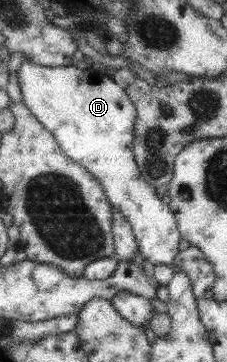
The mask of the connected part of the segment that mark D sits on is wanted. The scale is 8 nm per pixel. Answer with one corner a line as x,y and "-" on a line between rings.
26,60
18,71
18,78
24,96
23,101
44,122
44,126
54,132
56,142
62,148
63,154
80,166
87,167
95,178
99,179
111,205
130,224
140,254
153,265
172,265
174,257
180,251
178,246
182,237
169,204
159,198
156,187
149,185
140,175
140,169
133,156
136,109
126,92
106,73
97,71
92,66
82,70
76,67
76,63
70,66
52,67

